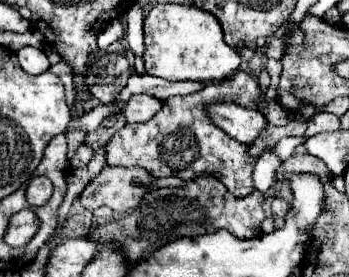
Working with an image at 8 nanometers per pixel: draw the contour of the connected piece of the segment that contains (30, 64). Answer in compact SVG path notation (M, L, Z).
M26 46L26 48L18 50L16 56L18 56L18 62L20 62L22 70L28 72L28 74L42 74L50 68L50 62L48 62L44 50L40 50L40 48Z

